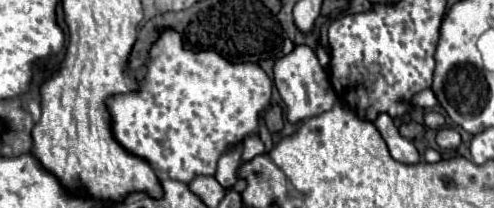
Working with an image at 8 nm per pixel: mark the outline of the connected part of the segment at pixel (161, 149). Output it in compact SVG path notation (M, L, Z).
M168 31L160 35L150 51L148 73L144 81L140 81L140 91L110 97L108 109L112 115L114 137L124 149L144 157L164 177L188 185L198 175L214 175L216 163L226 147L258 133L258 119L260 113L270 107L270 97L272 81L258 65L230 63L212 51L186 51L182 49L180 33Z

